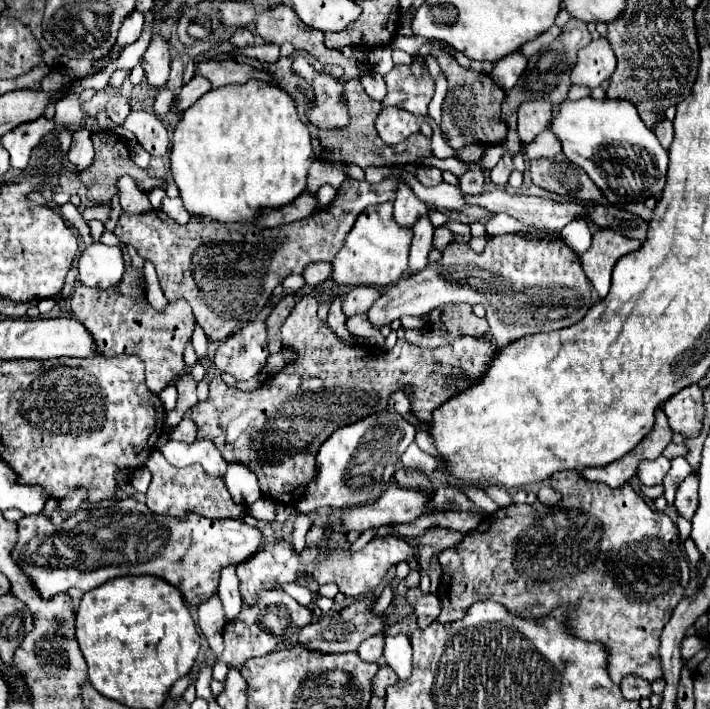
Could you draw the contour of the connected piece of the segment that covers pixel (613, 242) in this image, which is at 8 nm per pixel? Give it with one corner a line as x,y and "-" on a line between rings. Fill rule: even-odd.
598,230
592,236
592,246
586,254
580,256
580,262
582,262
584,274
588,276
588,280
592,282
600,298
606,298
610,290
610,276
612,276
614,264
622,256
638,250
640,246
642,244
638,240
628,238
614,230

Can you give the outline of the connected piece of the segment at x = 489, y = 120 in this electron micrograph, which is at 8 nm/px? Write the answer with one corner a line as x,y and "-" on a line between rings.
438,52
436,60
448,78
448,94
442,104
442,124
440,124
442,132
448,138
448,144
456,150
474,142
502,144
508,134
506,124
500,122
500,106
504,100
504,92
492,82
488,74
480,74
458,66
456,60
446,52

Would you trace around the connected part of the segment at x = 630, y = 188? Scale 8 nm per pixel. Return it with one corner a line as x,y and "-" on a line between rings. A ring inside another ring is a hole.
582,98
576,102
562,102
558,116
552,118
550,130
558,136
562,142
562,150
580,168
586,170
586,174
596,182
596,186
604,192
610,204
626,204
626,202
644,202
646,198
658,198
662,194
662,188
666,184
666,170
668,170
668,152
658,142
656,134
646,128
642,118
638,116
636,106
628,100
594,100
594,98

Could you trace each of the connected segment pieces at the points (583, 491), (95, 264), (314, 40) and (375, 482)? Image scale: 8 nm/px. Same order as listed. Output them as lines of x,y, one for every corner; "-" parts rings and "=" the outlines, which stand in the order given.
560,470
560,474
554,474
552,478
558,478
558,490
564,490
562,500
554,506
544,506
542,502
536,502
532,506
528,504
512,504
508,508
496,510
494,514
488,514
476,530
468,532
464,536
464,540
460,542
460,546
448,548
444,552
440,552
438,560
442,566
442,582
438,588
438,598
442,602
442,612
436,618
436,622
456,622
460,618
464,618
464,614
468,612
468,606
472,606
474,602
480,600
494,600
500,602
508,612
524,618
524,620
536,620
536,618
544,618
548,616
554,608
568,608
568,620
566,626
568,630
576,636
582,638
586,642
600,642
606,652
608,652
608,674
612,678
612,682
620,684
626,676
640,676
646,678
648,682
654,682
654,678
662,676
662,666
660,666
660,656
658,656
658,646
660,646
660,632
664,628
664,622
668,622
668,618
672,616
672,610
676,608
678,600
684,596
684,588
690,580
690,568
688,562
684,558
684,552
678,544
678,528
674,526
674,522
664,514
664,512
654,512
644,498
634,490
634,486
630,482
626,482
620,488
608,488
604,484
598,482
590,482
586,480
578,470
=
92,244
82,252
78,260
78,272
84,286
114,286
124,274
122,250
118,246
=
286,4
272,6
272,8
266,10
266,14
260,14
258,20
256,20
256,30
258,30
258,34
260,34
266,42
272,42
272,44
290,42
296,50
306,50
310,56
318,58
318,60
320,60
322,64
326,64
326,66
330,66
330,64
342,66
344,72
350,74
350,76
356,76
358,72
360,72
360,76
364,76
364,74
368,72
366,66
360,66
360,64
356,64
354,60
344,58
344,56
340,54
340,50
328,50
328,48
324,46
324,42
322,42
322,32
318,32
318,30
306,26
304,22
300,22
300,18
296,16
296,12
294,12
290,6
286,6
=
392,408
382,410
380,414
370,414
360,422
338,428
328,440
318,448
316,470
318,476
308,484
306,496
296,504
304,514
314,512
316,508
352,508
374,502
384,492
384,486
396,472
400,454
414,440
414,426
396,414

